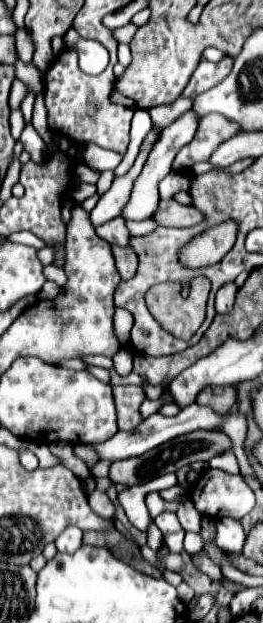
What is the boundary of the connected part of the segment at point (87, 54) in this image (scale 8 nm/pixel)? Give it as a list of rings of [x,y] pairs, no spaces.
[[[71,28],[65,36],[65,44],[67,46],[75,46],[79,52],[79,68],[85,74],[101,74],[107,64],[109,64],[109,52],[103,44],[99,44],[97,40],[85,40],[79,38],[79,34]]]

